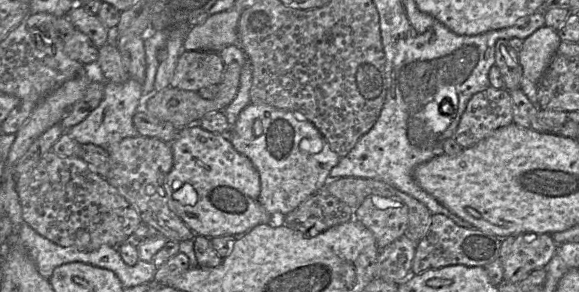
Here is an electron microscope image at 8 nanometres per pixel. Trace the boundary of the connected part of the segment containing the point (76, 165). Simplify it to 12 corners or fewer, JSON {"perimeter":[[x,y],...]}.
{"perimeter":[[80,157],[17,177],[23,221],[62,247],[117,247],[141,223]]}

